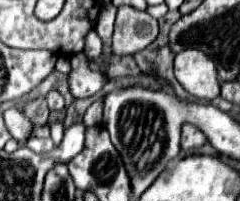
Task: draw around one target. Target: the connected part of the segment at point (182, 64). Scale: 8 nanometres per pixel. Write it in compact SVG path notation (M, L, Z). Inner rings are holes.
M183 50L175 56L175 78L179 84L205 102L219 96L219 78L213 60L201 50Z

